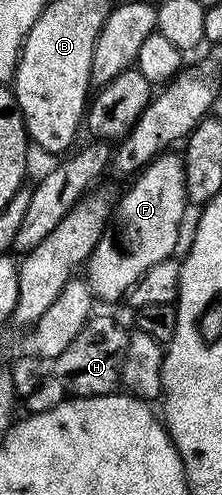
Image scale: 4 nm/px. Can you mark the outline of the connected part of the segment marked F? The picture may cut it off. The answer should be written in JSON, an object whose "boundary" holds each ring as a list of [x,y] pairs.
{"boundary":[[[178,154],[156,156],[134,176],[131,188],[114,204],[113,214],[97,241],[91,258],[85,264],[85,278],[96,300],[115,303],[124,298],[127,290],[153,265],[172,258],[179,243],[179,226],[183,210],[189,207],[185,193],[183,160]]]}

